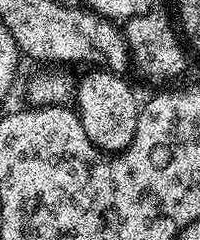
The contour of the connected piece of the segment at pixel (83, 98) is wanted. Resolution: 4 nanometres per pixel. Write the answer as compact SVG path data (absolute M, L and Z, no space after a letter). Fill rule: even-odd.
M89 70L85 77L75 86L75 96L77 92L77 104L75 103L75 111L77 117L83 122L83 131L87 133L87 138L91 138L91 142L95 146L99 146L104 152L121 152L127 146L131 146L131 142L135 138L135 130L137 129L137 113L139 111L139 99L133 93L133 88L124 79L124 75L111 72L108 70Z

